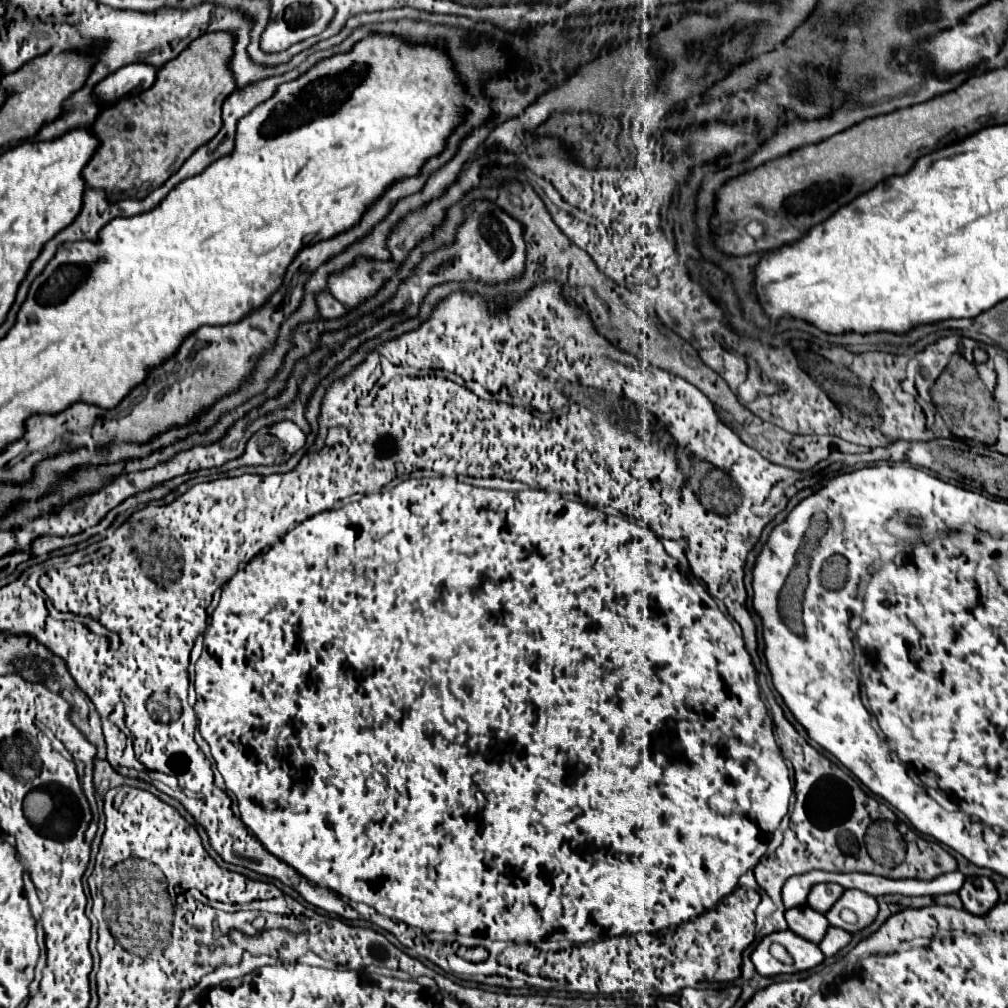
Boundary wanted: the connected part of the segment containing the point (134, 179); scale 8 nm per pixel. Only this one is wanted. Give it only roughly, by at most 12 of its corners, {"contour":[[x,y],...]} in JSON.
{"contour":[[205,34],[103,108],[83,170],[111,202],[163,186],[223,124],[235,38]]}

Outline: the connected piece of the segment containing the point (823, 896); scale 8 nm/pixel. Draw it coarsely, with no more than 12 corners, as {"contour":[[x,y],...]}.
{"contour":[[815,884],[807,896],[825,914],[843,894],[839,884]]}

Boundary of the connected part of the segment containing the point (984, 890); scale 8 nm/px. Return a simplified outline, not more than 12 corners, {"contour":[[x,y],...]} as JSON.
{"contour":[[985,876],[967,878],[959,898],[967,912],[989,912],[999,902]]}

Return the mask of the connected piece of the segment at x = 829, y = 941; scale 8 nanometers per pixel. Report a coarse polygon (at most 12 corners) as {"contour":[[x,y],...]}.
{"contour":[[829,928],[819,948],[825,956],[835,956],[851,942],[843,928]]}

